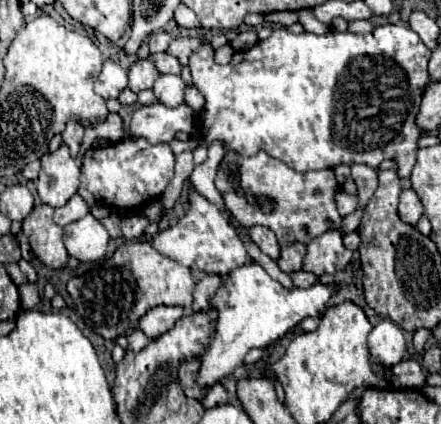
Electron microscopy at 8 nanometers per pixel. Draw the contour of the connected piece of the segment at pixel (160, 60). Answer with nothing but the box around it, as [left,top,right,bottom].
[148,53,182,75]

